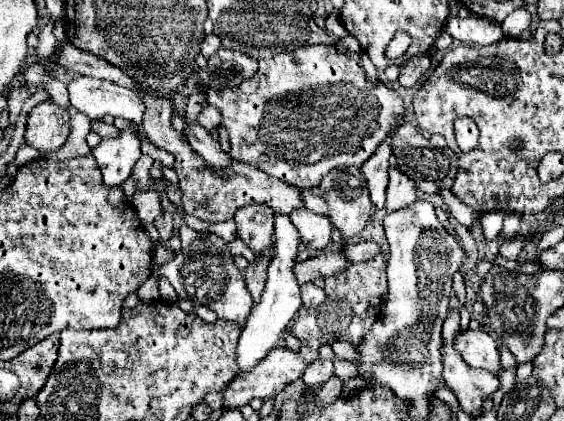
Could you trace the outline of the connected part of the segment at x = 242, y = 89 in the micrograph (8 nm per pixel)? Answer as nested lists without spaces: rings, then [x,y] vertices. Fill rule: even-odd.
[[[318,44],[294,52],[282,52],[270,60],[258,62],[258,72],[252,80],[242,82],[238,88],[204,90],[208,104],[222,110],[222,124],[230,132],[230,156],[248,162],[270,176],[276,176],[296,188],[314,188],[336,166],[360,168],[374,150],[386,140],[392,126],[404,118],[402,98],[386,88],[382,82],[372,82],[364,68],[336,46]]]

